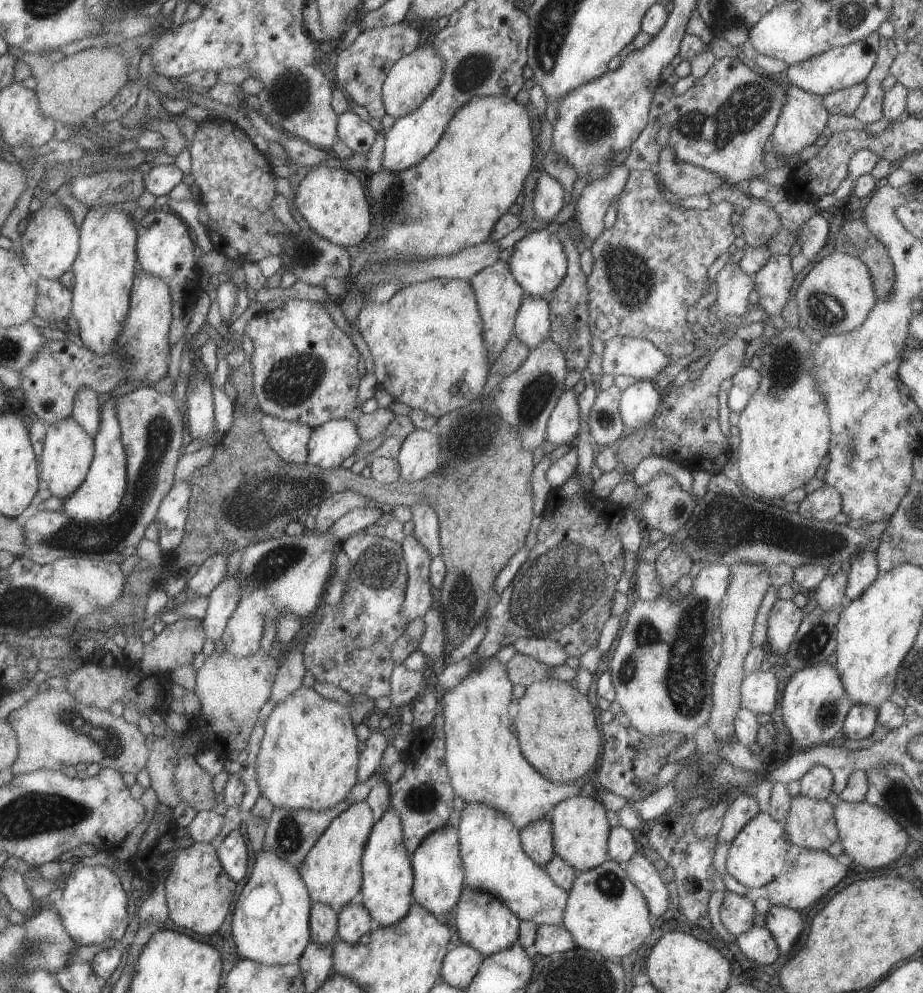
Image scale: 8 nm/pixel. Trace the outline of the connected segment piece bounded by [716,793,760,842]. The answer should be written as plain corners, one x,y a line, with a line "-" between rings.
741,793
738,798
729,805
724,815
723,827
716,836
718,842
734,840
736,835
750,822
758,813
758,802
754,795

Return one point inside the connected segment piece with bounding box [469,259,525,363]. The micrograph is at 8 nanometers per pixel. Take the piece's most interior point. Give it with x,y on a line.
499,296

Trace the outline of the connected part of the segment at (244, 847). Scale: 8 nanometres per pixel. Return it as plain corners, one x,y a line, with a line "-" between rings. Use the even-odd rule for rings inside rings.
239,829
222,838
216,852
224,870
234,882
240,882
248,874
248,844

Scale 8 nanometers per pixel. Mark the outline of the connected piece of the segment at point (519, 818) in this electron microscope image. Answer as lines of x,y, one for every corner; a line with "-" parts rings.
476,652
472,658
475,667
453,689
440,692
440,712
445,718
445,761
451,776
451,783
456,796
466,803
481,802
503,810
519,830
530,823
550,814
551,810
562,799
580,795
582,785
555,783
540,774
526,760
520,748
517,734
510,730
512,720
508,706
512,702
513,684
507,666
500,662
495,654
491,657
478,657

